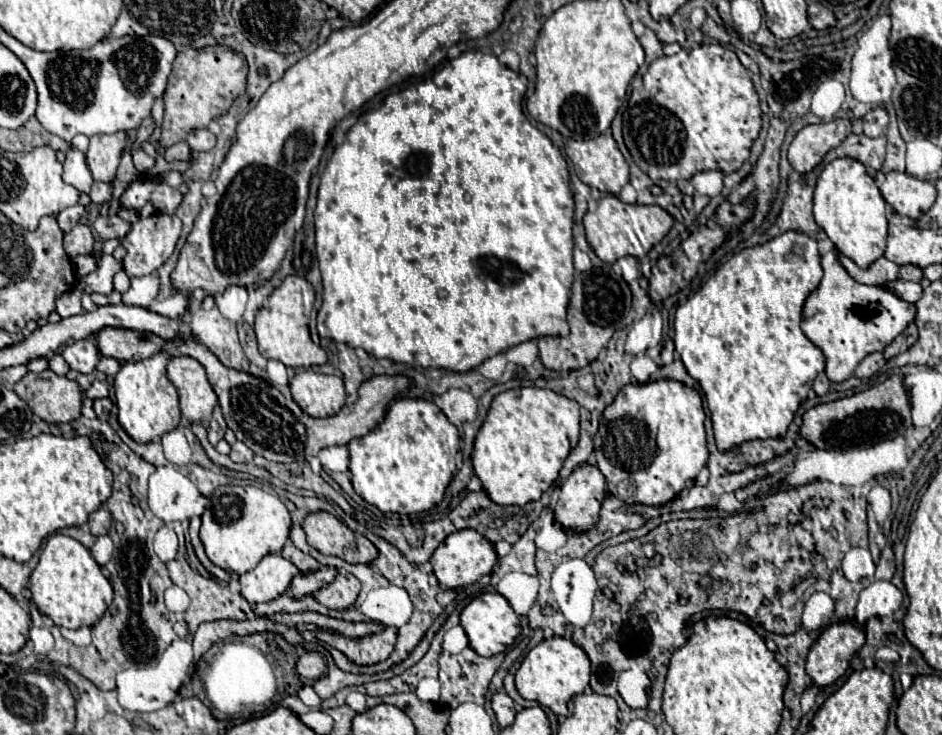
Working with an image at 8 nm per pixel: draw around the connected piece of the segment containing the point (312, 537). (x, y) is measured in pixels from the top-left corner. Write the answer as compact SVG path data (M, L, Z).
M325 511L309 513L305 517L303 529L307 533L307 543L323 555L335 555L345 559L347 563L365 563L365 565L371 563L363 559L371 557L367 553L377 555L375 547L365 543L359 545L359 537L347 525L343 525L339 519L335 519Z

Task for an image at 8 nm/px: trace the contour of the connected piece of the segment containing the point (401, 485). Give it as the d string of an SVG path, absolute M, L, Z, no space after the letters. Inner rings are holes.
M425 399L389 403L385 419L367 435L349 441L351 483L359 497L383 513L419 513L441 503L455 475L459 429L445 413ZM399 505L403 509L399 509Z

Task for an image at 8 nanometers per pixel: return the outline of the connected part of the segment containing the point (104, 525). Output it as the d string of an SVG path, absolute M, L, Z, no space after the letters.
M105 507L93 511L89 515L89 527L91 527L91 535L99 537L99 535L107 535L109 527L111 527L111 515Z

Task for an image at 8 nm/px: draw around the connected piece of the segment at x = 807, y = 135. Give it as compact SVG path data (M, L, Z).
M835 119L801 129L789 147L791 167L801 175L813 171L831 149L847 139L847 135L851 135L849 119Z

